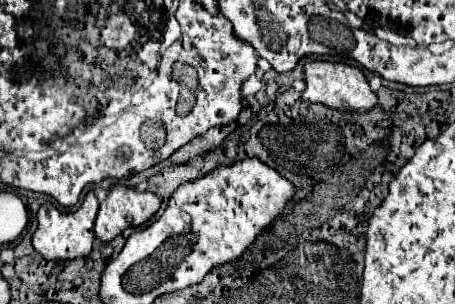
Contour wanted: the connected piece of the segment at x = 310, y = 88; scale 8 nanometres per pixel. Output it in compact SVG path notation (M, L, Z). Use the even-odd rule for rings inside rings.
M307 61L305 63L305 91L303 99L313 101L313 103L323 103L333 109L343 109L343 111L369 111L377 103L377 95L371 91L363 71L355 65L345 65L345 63L331 63L331 61Z

